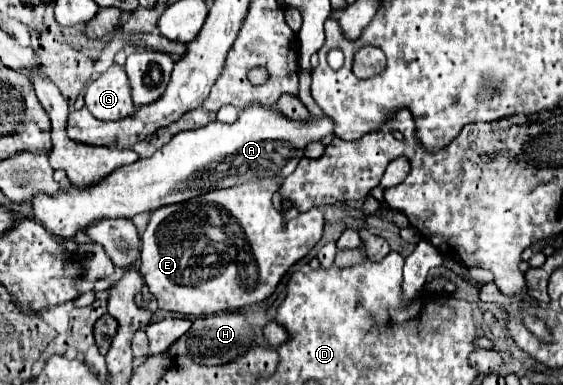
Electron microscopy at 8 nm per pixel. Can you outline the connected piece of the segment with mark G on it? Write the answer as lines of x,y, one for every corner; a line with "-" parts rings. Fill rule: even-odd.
111,66
105,74
87,86
85,94
87,110
101,122
115,122
129,118
135,112
127,74
121,66

